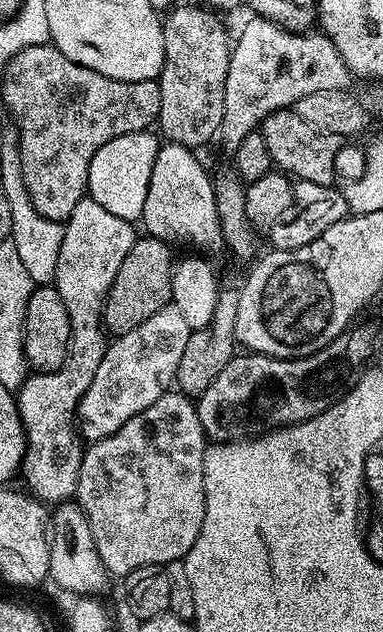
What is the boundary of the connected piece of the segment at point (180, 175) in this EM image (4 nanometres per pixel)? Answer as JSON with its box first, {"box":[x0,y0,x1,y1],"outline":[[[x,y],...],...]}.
{"box":[141,142,225,254],"outline":[[[170,142],[164,143],[159,149],[157,154],[157,162],[153,162],[153,174],[149,174],[149,194],[145,194],[145,210],[143,211],[143,219],[141,221],[141,228],[148,236],[155,236],[159,240],[167,240],[170,238],[172,241],[180,240],[183,244],[192,244],[192,249],[198,250],[203,254],[211,254],[207,252],[223,252],[225,245],[223,242],[223,231],[221,230],[221,222],[219,221],[219,215],[217,214],[217,198],[215,197],[215,182],[212,173],[206,172],[203,169],[203,164],[198,160],[196,153],[192,149],[181,146],[180,144],[172,144]]]}

